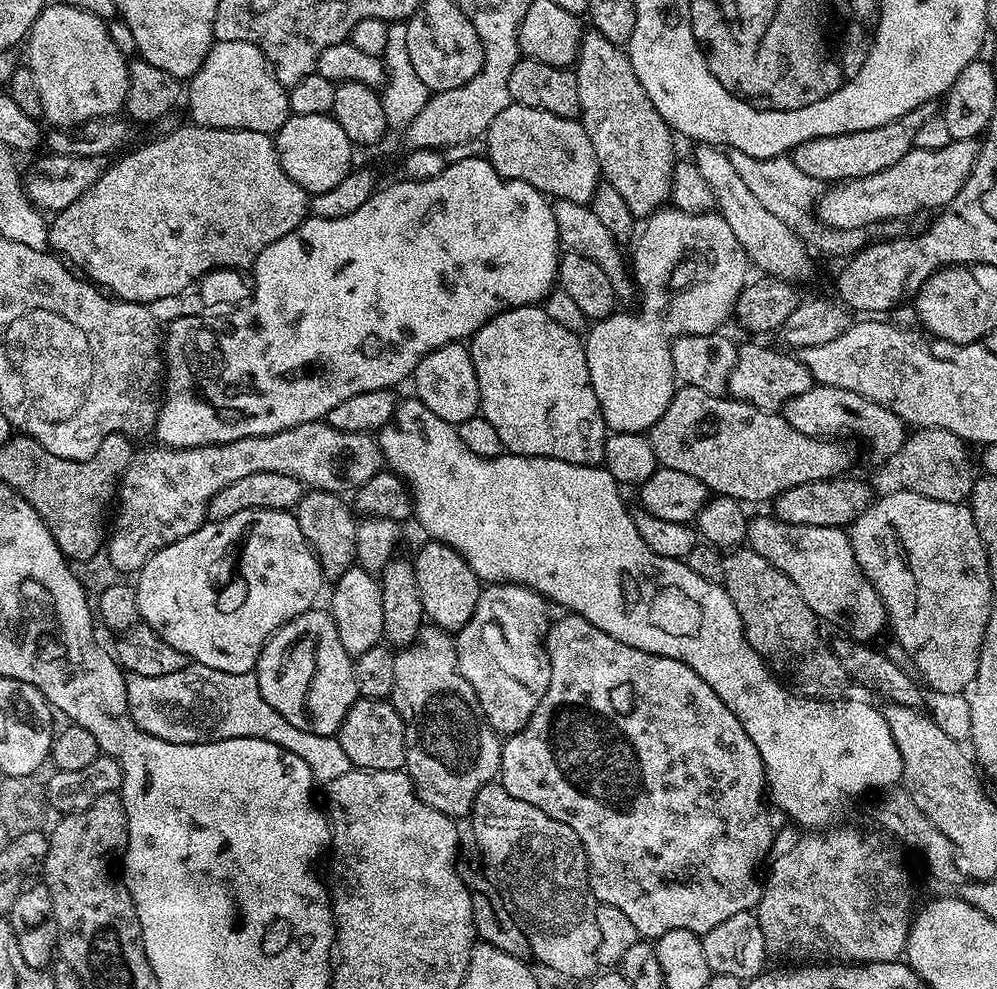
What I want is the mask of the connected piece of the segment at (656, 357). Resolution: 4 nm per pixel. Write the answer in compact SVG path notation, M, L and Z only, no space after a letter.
M665 206L653 212L643 224L640 237L639 232L635 237L636 249L632 256L630 252L630 272L635 287L640 287L640 313L635 316L632 312L617 311L605 320L595 321L583 337L590 386L597 389L603 384L634 383L639 364L667 369L672 362L670 337L673 334L689 336L720 332L723 324L735 313L740 292L749 279L750 261L742 250L742 242L734 238L734 230L726 226L726 218L722 218L719 211L683 212L681 208Z

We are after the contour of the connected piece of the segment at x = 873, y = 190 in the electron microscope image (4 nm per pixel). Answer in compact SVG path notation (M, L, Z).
M951 140L942 150L922 150L912 147L900 161L894 162L878 174L853 180L842 180L831 185L818 200L818 220L829 228L863 230L867 224L892 220L895 216L912 216L923 208L939 210L958 194L972 172L980 153L981 141Z

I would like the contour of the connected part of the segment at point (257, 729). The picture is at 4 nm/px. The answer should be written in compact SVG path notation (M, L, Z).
M189 662L175 674L162 678L129 675L126 679L128 709L136 725L154 738L175 744L209 744L230 738L258 738L274 742L274 746L290 750L310 766L310 774L317 785L326 786L334 778L353 771L346 750L342 750L336 736L319 736L298 730L262 698L258 682L252 672L226 674L210 666Z

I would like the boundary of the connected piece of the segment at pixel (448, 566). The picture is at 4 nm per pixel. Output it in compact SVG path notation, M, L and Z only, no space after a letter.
M429 539L414 555L416 577L418 578L418 594L422 594L422 606L425 617L435 627L455 634L470 622L474 610L478 606L478 598L482 591L482 582L470 570L470 566L453 548L440 540Z

